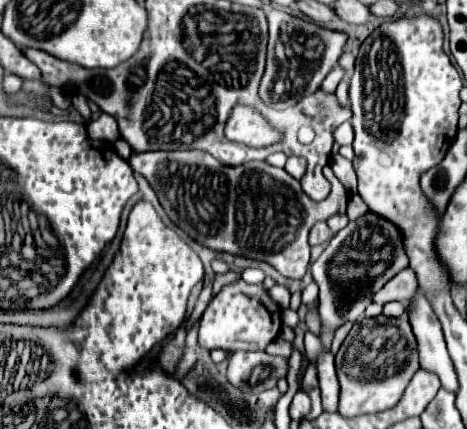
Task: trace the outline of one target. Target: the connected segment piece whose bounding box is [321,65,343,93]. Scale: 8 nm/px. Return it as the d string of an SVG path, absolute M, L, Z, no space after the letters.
M337 65L337 67L335 67L335 69L325 77L321 89L327 91L327 93L335 93L335 89L337 89L337 85L339 85L341 79L343 79L343 69Z

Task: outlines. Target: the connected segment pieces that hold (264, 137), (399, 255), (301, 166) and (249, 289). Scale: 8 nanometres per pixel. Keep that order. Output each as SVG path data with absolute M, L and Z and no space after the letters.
M235 107L233 113L229 115L225 135L231 141L245 143L251 147L263 147L279 141L279 133L271 129L271 125L257 113L255 109L249 107Z
M367 211L355 221L349 221L325 247L319 259L311 265L315 283L319 285L319 315L321 315L321 333L319 339L323 349L331 349L333 331L347 321L361 321L365 317L365 307L371 303L373 295L393 279L401 269L409 265L405 253L403 235L395 223L389 219Z
M289 157L285 163L285 171L289 171L289 175L293 175L295 179L301 179L305 173L305 159L303 157Z
M243 279L223 287L207 305L199 327L199 345L227 351L255 351L265 349L281 331L281 308L271 301L261 285L247 285Z

